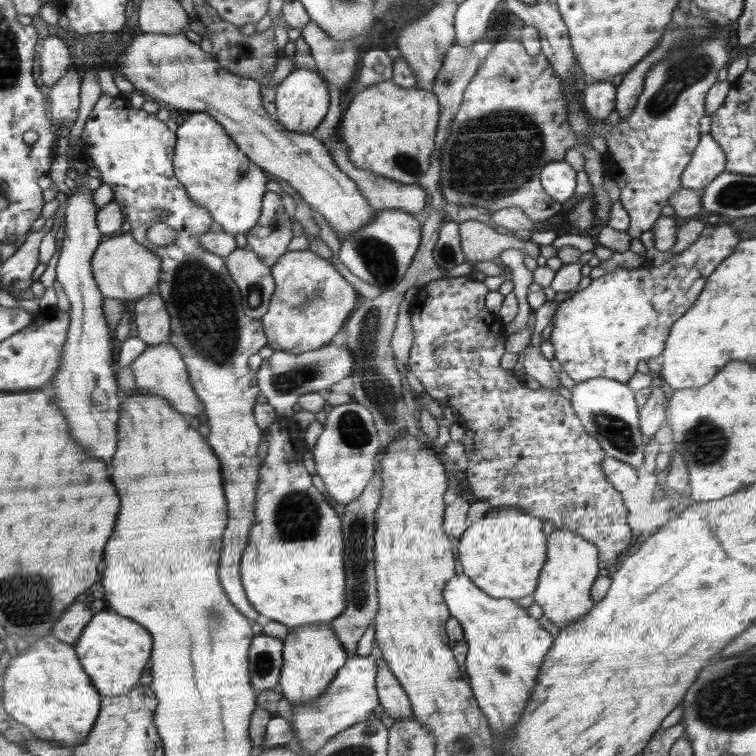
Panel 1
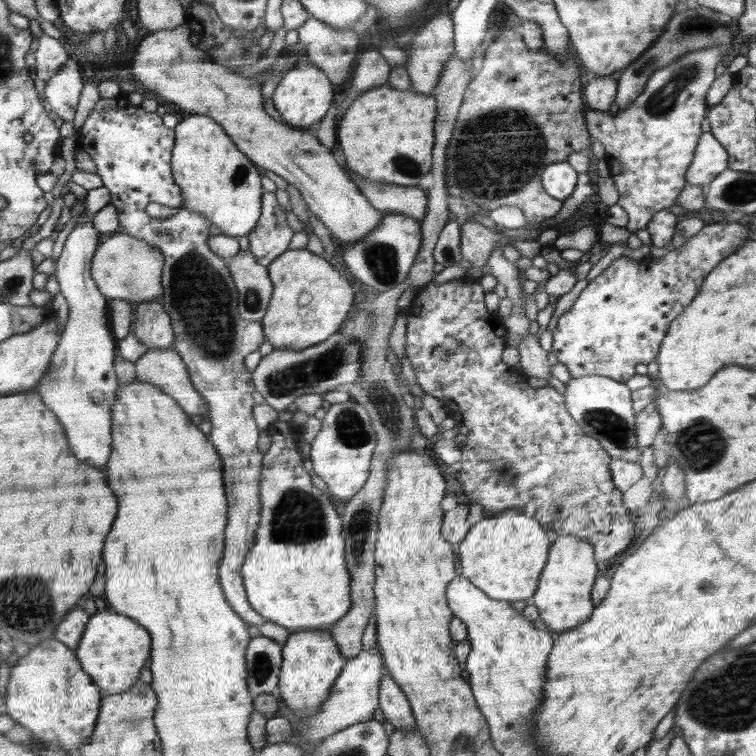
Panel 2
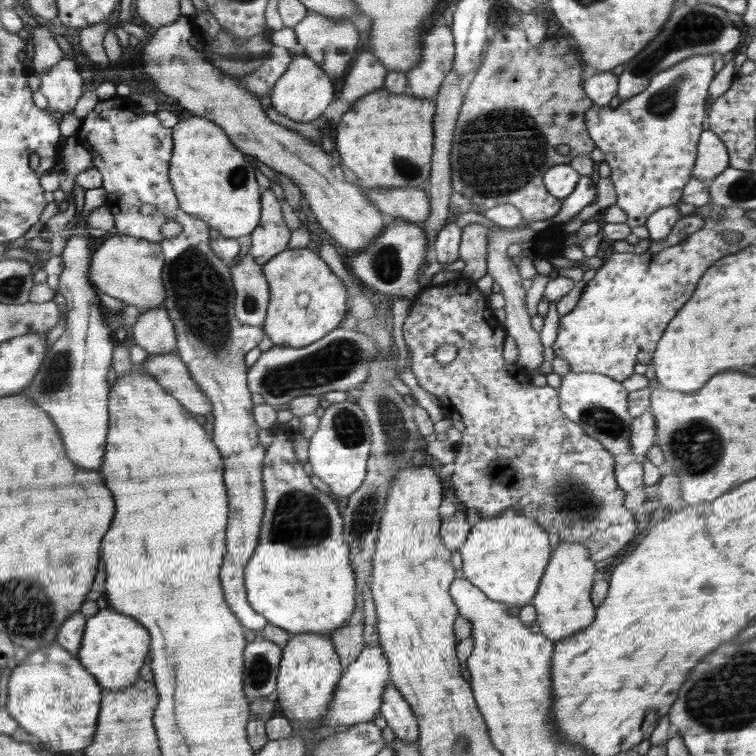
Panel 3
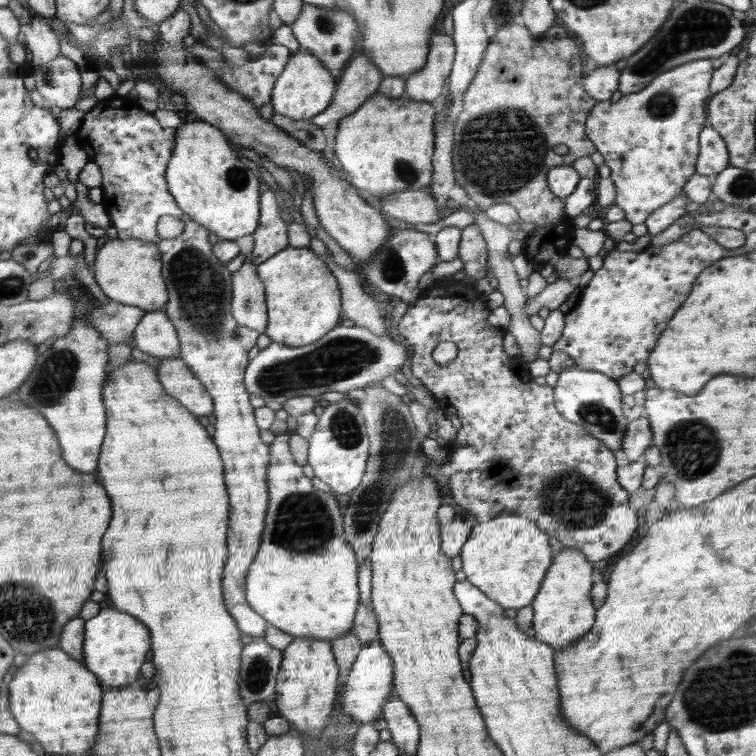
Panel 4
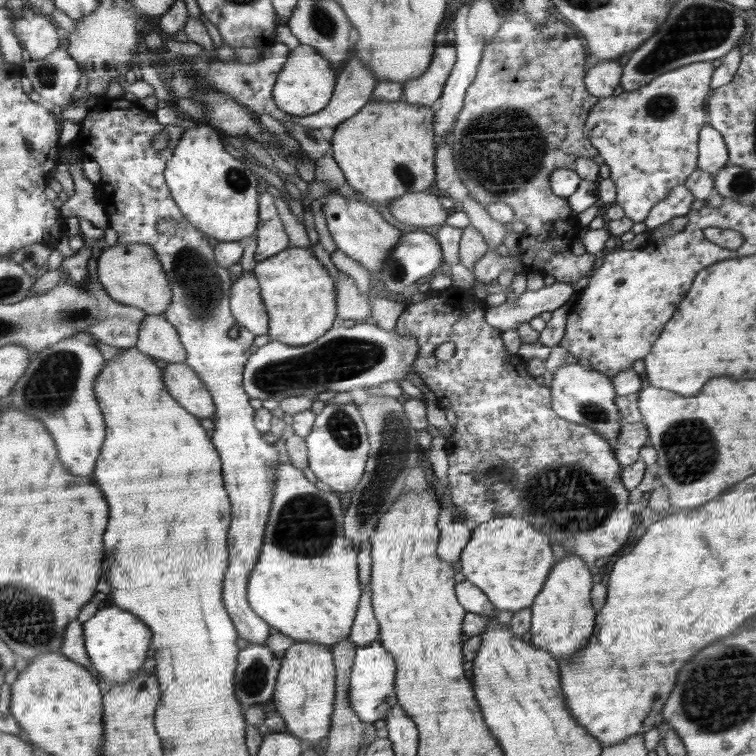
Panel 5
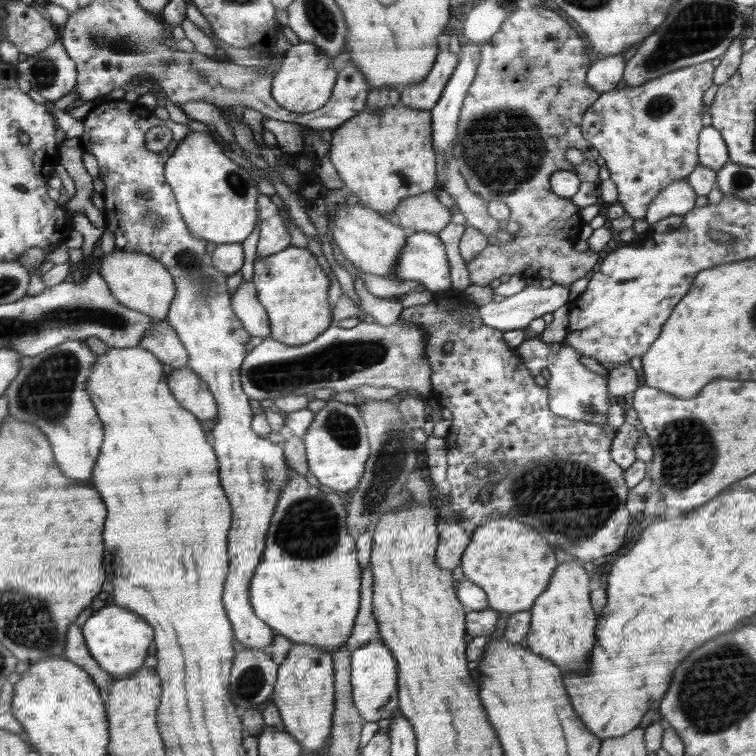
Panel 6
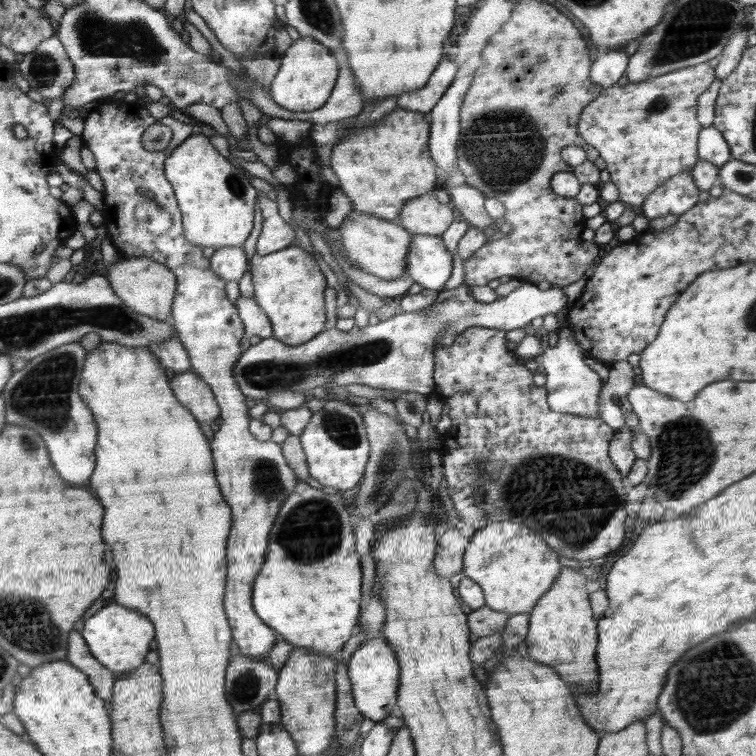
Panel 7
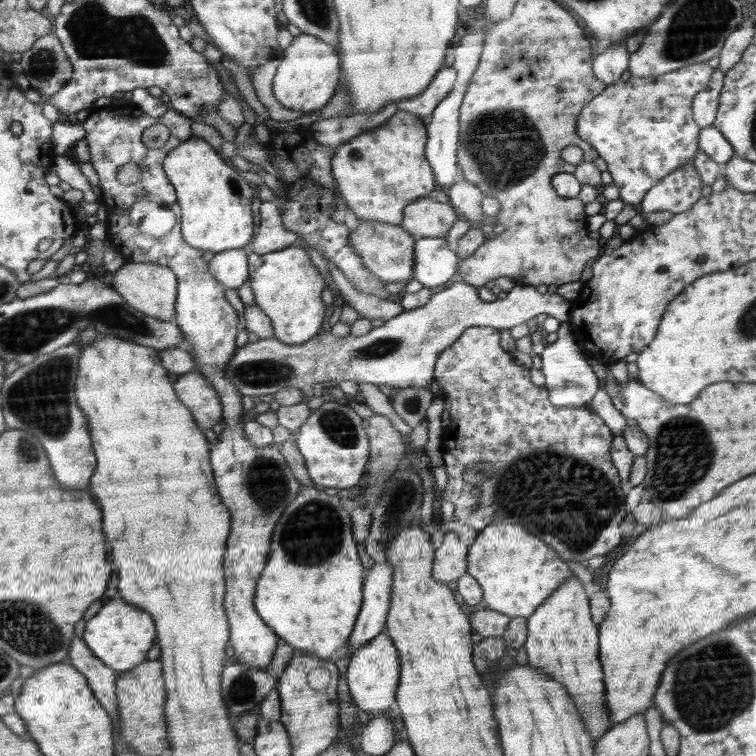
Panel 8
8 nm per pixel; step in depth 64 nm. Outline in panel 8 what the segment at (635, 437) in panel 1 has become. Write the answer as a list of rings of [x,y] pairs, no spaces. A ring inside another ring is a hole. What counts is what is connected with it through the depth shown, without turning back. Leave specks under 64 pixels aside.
[[[560,322],[558,328],[558,338],[552,344],[548,344],[544,352],[540,354],[542,361],[541,370],[546,378],[544,388],[550,392],[550,401],[552,406],[575,406],[576,408],[586,408],[592,410],[590,402],[596,390],[598,390],[598,378],[592,372],[592,367],[587,361],[587,355],[584,354],[578,342],[572,334],[569,322]]]

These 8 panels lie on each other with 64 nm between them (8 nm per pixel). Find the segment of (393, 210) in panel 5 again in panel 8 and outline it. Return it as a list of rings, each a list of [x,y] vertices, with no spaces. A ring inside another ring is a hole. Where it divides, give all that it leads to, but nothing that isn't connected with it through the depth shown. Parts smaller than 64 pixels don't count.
[[[432,197],[419,198],[420,202],[412,201],[408,205],[408,210],[403,210],[403,221],[401,226],[404,230],[415,235],[416,238],[422,237],[446,237],[454,225],[454,208],[450,204],[442,204],[432,200]]]

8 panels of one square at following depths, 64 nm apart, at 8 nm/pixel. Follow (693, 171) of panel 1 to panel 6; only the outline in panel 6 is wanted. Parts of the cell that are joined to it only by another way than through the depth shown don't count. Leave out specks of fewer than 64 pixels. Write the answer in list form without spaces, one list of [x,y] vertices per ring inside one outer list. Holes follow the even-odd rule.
[[[705,126],[700,133],[698,146],[699,164],[712,170],[720,170],[729,161],[727,144],[718,129]]]

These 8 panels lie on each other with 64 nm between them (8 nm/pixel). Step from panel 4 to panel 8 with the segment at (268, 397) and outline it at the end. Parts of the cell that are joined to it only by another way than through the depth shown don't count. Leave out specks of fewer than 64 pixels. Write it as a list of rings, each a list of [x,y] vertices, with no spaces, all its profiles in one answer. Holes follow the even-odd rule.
[[[458,280],[452,283],[450,288],[434,293],[428,303],[422,307],[402,311],[398,316],[384,322],[382,326],[376,326],[368,334],[358,336],[358,338],[350,335],[336,338],[334,334],[325,333],[312,338],[312,341],[306,341],[303,345],[287,345],[275,338],[250,342],[240,348],[240,351],[234,351],[230,363],[225,368],[225,377],[244,396],[256,399],[262,395],[274,395],[284,388],[296,388],[301,391],[303,387],[314,387],[315,384],[328,381],[336,381],[338,384],[344,381],[368,382],[374,385],[387,385],[390,388],[430,390],[434,379],[435,364],[440,354],[449,349],[450,344],[455,345],[455,342],[468,329],[476,326],[492,327],[498,330],[514,329],[518,324],[526,323],[539,314],[548,314],[548,317],[553,317],[559,322],[570,322],[572,320],[571,302],[564,299],[554,289],[540,293],[532,285],[515,285],[503,299],[485,302],[478,298],[478,287]]]

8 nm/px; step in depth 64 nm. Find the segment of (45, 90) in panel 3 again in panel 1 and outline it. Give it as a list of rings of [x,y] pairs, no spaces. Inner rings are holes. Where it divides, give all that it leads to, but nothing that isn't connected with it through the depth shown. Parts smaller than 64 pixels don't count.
[[[74,68],[67,70],[67,74],[54,86],[50,86],[50,110],[52,122],[60,129],[72,129],[78,118],[78,105],[80,104],[80,84],[83,79],[80,72]]]

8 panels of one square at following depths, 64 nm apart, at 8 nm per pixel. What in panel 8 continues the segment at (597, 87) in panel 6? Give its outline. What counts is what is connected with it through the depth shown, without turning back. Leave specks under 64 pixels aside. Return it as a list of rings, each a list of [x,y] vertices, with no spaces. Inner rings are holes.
[[[625,41],[602,46],[595,60],[595,77],[606,82],[607,85],[616,82],[622,76],[622,72],[626,72],[626,68],[628,68],[630,54],[626,47]]]

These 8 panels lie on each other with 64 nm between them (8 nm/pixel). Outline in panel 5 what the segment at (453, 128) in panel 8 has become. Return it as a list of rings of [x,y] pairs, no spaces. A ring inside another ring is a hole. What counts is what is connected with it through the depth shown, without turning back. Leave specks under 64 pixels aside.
[[[462,5],[456,11],[455,18],[453,20],[453,27],[455,29],[455,50],[458,52],[458,58],[460,58],[460,60],[455,62],[455,66],[452,69],[451,74],[452,78],[448,77],[446,88],[443,89],[443,96],[439,98],[436,105],[436,142],[440,142],[442,139],[448,138],[448,132],[452,130],[454,120],[456,120],[456,116],[458,116],[460,108],[462,108],[462,102],[465,97],[464,94],[466,94],[467,88],[475,79],[486,43],[484,37],[473,35],[473,32],[469,31],[467,23],[469,7],[470,5]]]

